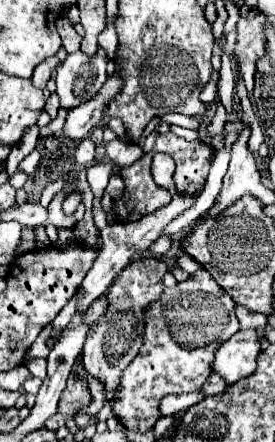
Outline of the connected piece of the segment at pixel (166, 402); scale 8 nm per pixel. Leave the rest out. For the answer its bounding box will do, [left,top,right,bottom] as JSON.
[160,391,204,417]

